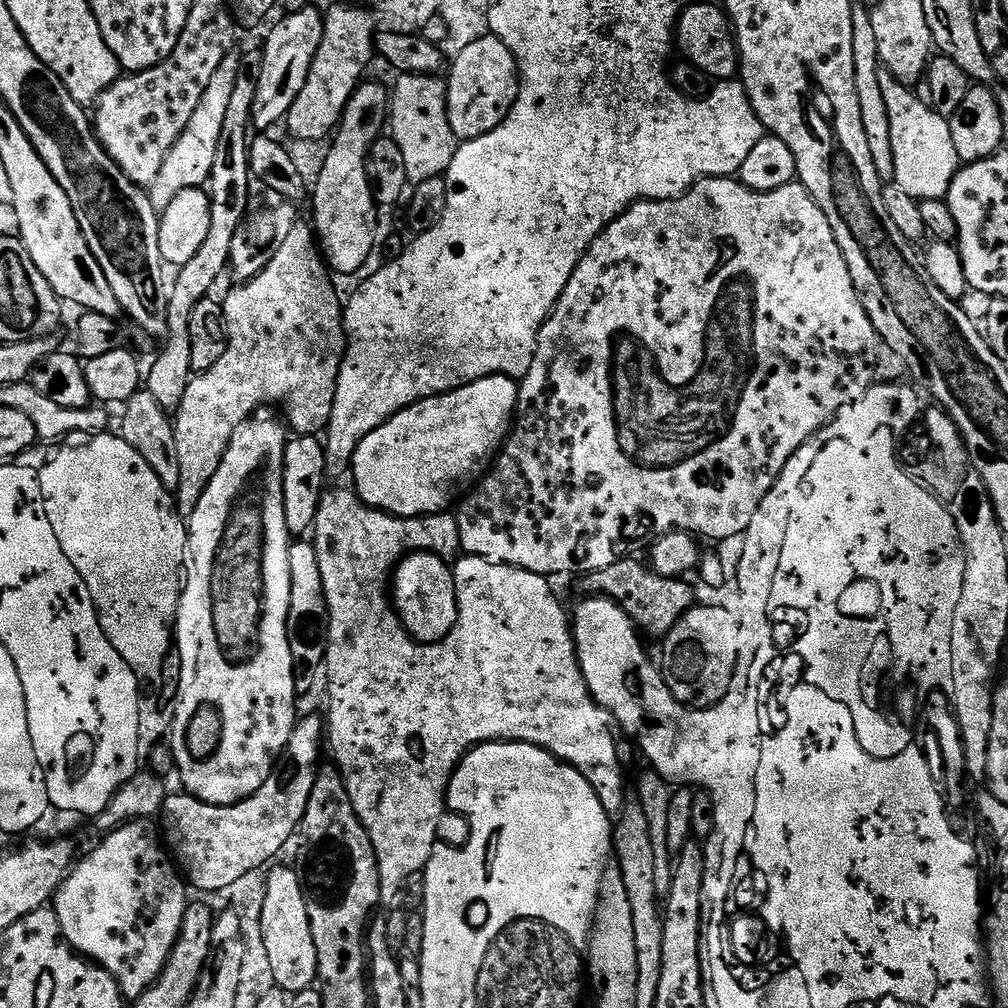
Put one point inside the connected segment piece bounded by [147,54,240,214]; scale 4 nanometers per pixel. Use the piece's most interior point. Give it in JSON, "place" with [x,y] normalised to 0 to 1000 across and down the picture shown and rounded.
{"place":[188,161]}

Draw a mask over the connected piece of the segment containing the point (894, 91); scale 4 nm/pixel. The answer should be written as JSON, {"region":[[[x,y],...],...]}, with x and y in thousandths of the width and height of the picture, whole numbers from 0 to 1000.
{"region":[[[880,69],[874,70],[871,83],[875,85],[875,101],[879,105],[883,121],[887,181],[911,200],[938,197],[942,188],[942,181],[954,166],[950,149],[946,149],[946,137],[940,124],[941,116],[929,111],[925,105],[912,101],[906,88],[893,82]]]}

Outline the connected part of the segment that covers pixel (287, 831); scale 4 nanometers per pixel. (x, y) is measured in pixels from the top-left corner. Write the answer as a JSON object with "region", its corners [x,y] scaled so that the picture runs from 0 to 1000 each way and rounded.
{"region":[[[306,710],[295,717],[294,723],[288,728],[284,748],[279,749],[270,767],[260,776],[260,780],[248,792],[237,794],[234,798],[225,800],[220,798],[205,798],[186,788],[165,791],[166,778],[160,771],[150,765],[143,764],[126,775],[111,791],[103,808],[95,812],[95,817],[101,825],[111,824],[129,813],[148,813],[163,796],[163,817],[161,816],[161,829],[173,850],[174,856],[180,862],[187,861],[186,872],[198,885],[221,886],[236,871],[243,870],[250,863],[256,863],[269,858],[274,848],[289,835],[290,829],[295,828],[300,812],[304,808],[304,796],[308,796],[308,784],[312,784],[313,768],[318,761],[317,733],[321,730],[321,718],[313,710]]]}

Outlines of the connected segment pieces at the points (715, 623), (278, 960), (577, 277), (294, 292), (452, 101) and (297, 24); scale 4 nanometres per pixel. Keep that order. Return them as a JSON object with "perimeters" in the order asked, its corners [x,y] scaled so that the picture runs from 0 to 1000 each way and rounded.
{"perimeters":[[[[693,601],[684,603],[683,608],[664,625],[663,630],[657,635],[659,639],[657,666],[668,692],[688,702],[704,702],[712,697],[722,687],[724,677],[728,673],[728,665],[732,657],[733,632],[734,616],[729,606],[721,607],[718,603],[693,603]]],[[[293,860],[273,861],[267,864],[264,875],[264,891],[259,907],[260,935],[271,962],[271,977],[283,986],[293,986],[314,975],[315,946],[312,942],[308,907],[304,903],[297,864]]],[[[703,175],[700,179],[690,180],[678,194],[672,194],[669,198],[634,199],[622,206],[609,221],[603,223],[595,231],[593,237],[583,245],[581,252],[573,260],[562,288],[558,288],[551,308],[546,311],[544,318],[536,325],[530,359],[526,363],[523,373],[514,381],[516,394],[512,400],[512,411],[507,430],[504,436],[500,438],[500,443],[496,445],[479,475],[455,497],[454,505],[456,504],[456,508],[451,509],[451,514],[454,518],[456,543],[465,552],[482,554],[490,557],[491,560],[505,560],[511,563],[521,563],[535,571],[551,573],[555,567],[582,569],[597,565],[601,562],[609,562],[609,558],[626,553],[630,549],[627,547],[634,540],[641,539],[640,541],[642,541],[644,539],[643,532],[654,534],[663,528],[674,526],[689,530],[691,533],[699,532],[702,536],[726,536],[729,532],[730,535],[737,533],[744,522],[744,518],[748,518],[748,510],[752,510],[752,502],[756,498],[756,494],[760,494],[760,490],[764,490],[764,486],[770,481],[770,475],[776,470],[780,458],[784,458],[784,454],[788,454],[788,450],[808,430],[824,420],[834,406],[848,399],[851,394],[856,393],[865,384],[867,380],[865,358],[870,340],[869,328],[855,304],[852,292],[847,288],[847,280],[843,276],[839,256],[827,236],[827,228],[823,224],[823,219],[819,217],[819,212],[815,212],[812,200],[808,200],[808,196],[798,188],[797,183],[787,181],[767,190],[749,190],[735,183],[733,178],[720,175]]],[[[296,220],[291,228],[288,229],[288,232],[285,233],[285,237],[281,239],[276,250],[272,252],[272,256],[269,256],[267,262],[263,264],[263,267],[250,278],[235,281],[233,285],[230,286],[232,287],[231,290],[223,297],[221,296],[221,312],[225,330],[223,350],[220,352],[220,355],[213,360],[210,366],[191,372],[189,379],[185,383],[185,395],[181,395],[179,408],[174,410],[173,413],[175,438],[177,438],[177,462],[181,466],[181,478],[173,490],[173,499],[180,512],[184,514],[189,512],[192,505],[196,502],[200,490],[204,490],[204,482],[208,482],[208,478],[212,474],[212,470],[216,466],[216,462],[220,458],[220,454],[232,435],[232,431],[246,417],[251,416],[251,414],[259,408],[257,405],[260,404],[261,401],[282,401],[282,409],[286,412],[284,421],[291,430],[299,433],[313,433],[324,426],[327,415],[329,414],[329,408],[331,407],[331,395],[335,387],[335,371],[341,361],[341,351],[343,348],[339,294],[337,298],[336,292],[333,291],[333,282],[329,278],[333,279],[319,253],[318,243],[315,241],[315,235],[311,223],[306,220],[305,222]]],[[[487,34],[474,37],[472,41],[453,51],[450,57],[452,57],[452,61],[449,63],[447,61],[442,71],[446,129],[450,129],[453,140],[456,141],[478,137],[478,133],[486,133],[486,129],[490,129],[506,113],[516,92],[516,69],[512,66],[510,54],[506,54],[503,46]]],[[[307,6],[295,13],[285,13],[279,17],[267,30],[266,41],[260,44],[263,64],[260,66],[256,91],[252,94],[249,116],[249,126],[258,133],[270,129],[266,127],[272,126],[277,119],[279,122],[285,116],[288,105],[292,105],[292,97],[296,97],[296,93],[300,93],[300,85],[306,83],[308,65],[319,46],[322,13],[316,12],[313,6]]]]}

